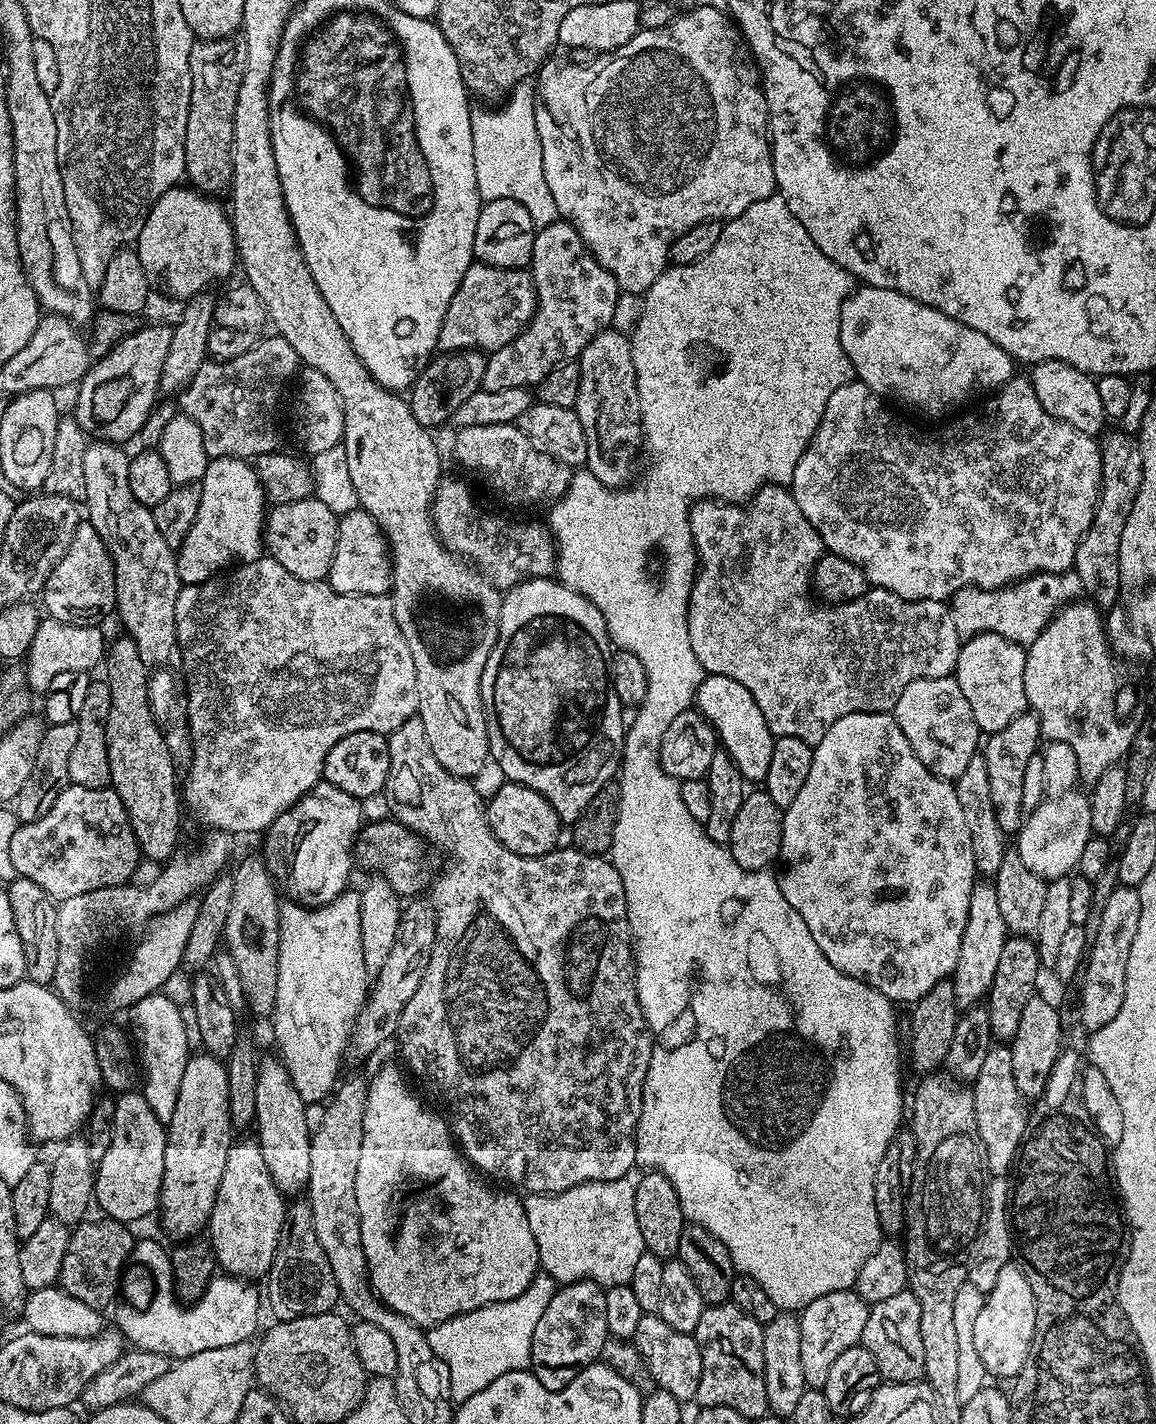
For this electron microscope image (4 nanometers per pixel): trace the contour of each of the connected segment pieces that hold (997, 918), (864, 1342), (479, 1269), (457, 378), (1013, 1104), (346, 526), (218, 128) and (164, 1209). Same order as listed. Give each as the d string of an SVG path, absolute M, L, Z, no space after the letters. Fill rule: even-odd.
M976 883L970 894L970 910L966 914L966 930L962 934L958 966L950 977L961 1009L967 1010L979 1005L982 998L987 997L994 982L994 974L998 974L998 961L1002 959L1002 950L1008 939L1010 933L1006 922L1002 922L1002 910L998 907L995 883Z
M910 1290L871 1305L860 1344L874 1354L881 1377L889 1384L914 1384L924 1376L926 1350L922 1346L922 1306Z
M384 1068L376 1077L368 1080L368 1097L366 1098L366 1114L362 1118L362 1150L358 1154L358 1174L354 1178L354 1194L358 1198L358 1214L362 1230L362 1246L368 1263L368 1279L372 1282L372 1290L380 1297L392 1312L402 1314L410 1322L414 1322L425 1330L435 1324L446 1322L463 1312L473 1312L487 1304L506 1302L510 1298L518 1298L526 1286L538 1275L541 1267L538 1246L530 1232L524 1201L520 1196L511 1196L508 1192L499 1192L487 1184L489 1181L470 1163L467 1156L458 1147L448 1121L439 1111L431 1112L418 1097L412 1093L410 1085L404 1081L405 1073L396 1068Z
M475 350L471 352L446 352L428 361L425 368L421 368L410 385L412 396L407 397L410 410L414 418L423 428L436 430L439 424L448 424L452 415L470 398L470 394L480 391L484 383L488 356Z
M994 1046L988 1051L986 1062L982 1062L982 1070L974 1082L972 1097L987 1171L996 1176L1004 1176L1007 1172L1009 1175L1018 1159L1020 1145L1024 1142L1030 1123L1029 1105L1018 1090L1018 1082L1014 1082L1011 1047Z
M358 507L339 517L338 538L334 546L334 558L326 577L332 591L343 596L388 596L392 586L392 558L388 541L370 518L370 514Z
M243 35L200 40L190 50L190 114L186 118L184 170L191 187L205 194L220 194L232 183L234 106L238 86L246 70L246 42Z
M189 1055L186 1070L182 1070L182 1086L178 1086L178 1106L174 1106L174 1118L166 1125L168 1137L158 1217L176 1242L199 1237L207 1229L222 1186L228 1150L234 1143L225 1061L199 1055Z

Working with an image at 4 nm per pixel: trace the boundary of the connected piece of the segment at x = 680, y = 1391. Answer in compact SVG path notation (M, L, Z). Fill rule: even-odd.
M645 1314L638 1322L638 1330L634 1330L630 1343L638 1350L638 1354L642 1354L646 1362L646 1370L650 1370L656 1387L670 1390L670 1394L674 1394L674 1398L678 1398L681 1402L695 1401L698 1394L698 1382L702 1382L702 1350L693 1333L674 1330L674 1326L662 1322L658 1314Z

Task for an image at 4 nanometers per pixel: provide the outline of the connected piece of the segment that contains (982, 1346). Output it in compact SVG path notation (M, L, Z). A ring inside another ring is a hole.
M1010 1262L996 1268L994 1274L996 1281L992 1289L987 1290L982 1310L975 1319L974 1345L989 1377L1011 1381L1024 1369L1032 1349L1036 1329L1036 1295L1034 1290L1030 1290L1030 1282L1019 1263Z

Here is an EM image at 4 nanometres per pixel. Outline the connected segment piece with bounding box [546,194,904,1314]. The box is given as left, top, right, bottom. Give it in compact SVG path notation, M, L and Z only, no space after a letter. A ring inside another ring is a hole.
M774 194L770 198L762 198L762 202L754 202L754 206L750 206L750 210L747 214L735 216L734 219L727 221L727 223L724 224L722 234L718 238L718 243L714 245L714 250L710 250L710 254L698 258L692 264L677 264L675 267L669 266L665 268L663 274L649 286L648 291L643 293L642 299L639 301L640 317L636 320L636 327L633 328L630 333L630 339L632 342L634 374L636 375L636 385L638 386L638 402L640 403L640 425L644 428L642 444L646 449L646 456L648 452L648 469L645 470L644 477L642 477L642 472L639 479L631 486L608 488L602 482L598 482L598 478L594 478L594 474L590 471L573 471L572 481L566 490L566 494L551 505L552 513L546 517L546 523L556 542L557 561L562 562L562 567L558 572L560 583L565 584L570 590L582 594L594 606L598 606L598 610L606 622L608 639L612 641L613 645L615 645L619 651L633 652L638 658L638 662L642 662L642 666L646 666L646 678L648 679L646 682L646 698L641 702L640 707L635 709L633 716L636 717L634 717L633 720L631 717L630 723L627 725L624 733L624 747L622 749L622 759L618 773L620 809L618 810L618 826L614 826L614 842L612 843L610 853L612 864L616 867L618 874L622 878L622 890L626 890L628 926L632 929L634 955L636 957L636 993L638 994L638 1002L642 1006L644 1017L646 1018L649 1028L652 1029L654 1037L652 1042L652 1057L650 1058L650 1066L646 1070L646 1082L644 1083L644 1093L642 1094L642 1114L640 1115L640 1121L636 1123L636 1158L641 1165L645 1164L643 1166L645 1169L653 1172L663 1172L666 1178L670 1178L670 1186L674 1186L674 1190L678 1190L678 1202L682 1202L685 1221L710 1230L710 1234L714 1234L714 1238L718 1238L718 1242L722 1242L722 1246L726 1246L726 1250L732 1259L732 1266L739 1275L754 1278L754 1282L758 1282L758 1286L762 1286L762 1290L766 1290L766 1295L774 1301L774 1306L777 1310L781 1312L791 1312L793 1314L799 1313L810 1302L814 1302L814 1298L822 1298L822 1294L851 1289L858 1278L858 1270L862 1270L862 1266L866 1263L866 1258L870 1258L870 1254L874 1254L874 1250L878 1250L878 1246L882 1242L882 1229L878 1222L878 1210L874 1210L874 1174L878 1170L878 1164L882 1162L882 1158L888 1152L888 1149L893 1147L893 1141L897 1139L898 1134L896 1129L899 1129L901 1125L899 1126L900 1122L893 1114L899 1110L900 1095L904 1092L903 1086L900 1085L900 1060L898 1057L892 1056L892 1012L890 1009L884 1008L888 1006L886 1006L884 995L881 992L873 992L865 986L865 984L857 984L853 982L849 976L844 976L842 970L828 967L826 954L822 954L818 950L818 946L814 944L814 934L810 934L806 922L802 922L802 914L798 914L798 910L794 910L794 906L790 906L790 902L786 902L786 894L782 894L780 881L771 871L747 872L745 868L738 866L738 862L734 862L732 853L728 851L725 845L714 842L709 838L708 831L705 830L703 823L696 820L693 815L690 814L690 810L686 810L686 802L682 802L682 794L680 793L681 781L676 780L673 776L666 774L662 770L662 766L660 765L660 747L662 746L662 738L666 734L666 730L670 730L670 722L674 722L674 718L678 718L678 714L689 711L689 709L693 707L698 686L704 681L706 675L703 666L698 662L698 657L694 654L694 646L690 646L690 630L688 629L688 603L690 602L690 594L692 593L692 584L696 581L696 570L698 567L696 543L692 537L690 522L688 521L689 511L692 505L698 503L699 500L722 500L726 504L739 504L741 501L751 501L752 497L768 484L779 484L781 486L791 485L792 479L794 478L794 466L798 466L798 458L802 458L808 441L812 440L818 430L820 419L826 410L826 402L830 402L830 394L834 394L834 390L838 390L838 386L848 384L854 378L852 360L846 358L846 350L842 350L842 342L840 341L840 315L842 314L842 306L846 302L846 298L853 291L854 277L852 277L845 268L838 266L838 262L826 258L826 254L822 254L822 250L818 250L818 246L814 246L810 234L806 234L802 222L798 222L798 218L794 218L794 214L790 214L790 206L786 206L786 202L780 195ZM655 548L660 548L661 554L664 555L664 573L660 576L660 584L652 584L651 578L648 577L648 552L654 551Z

